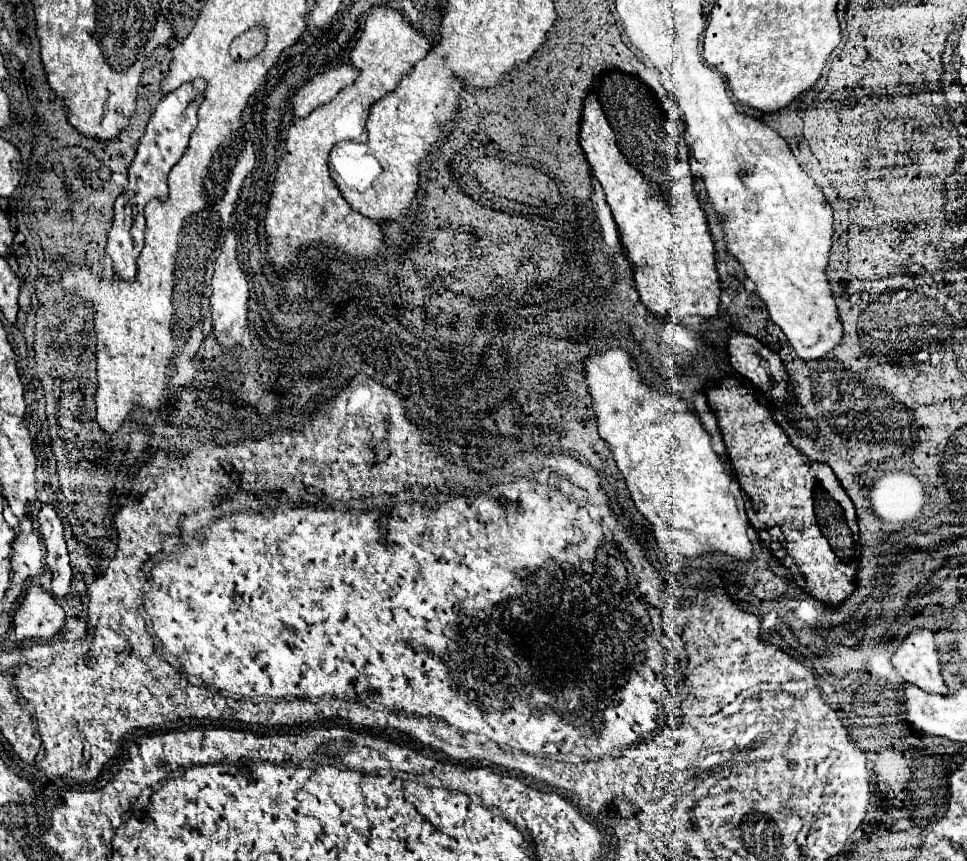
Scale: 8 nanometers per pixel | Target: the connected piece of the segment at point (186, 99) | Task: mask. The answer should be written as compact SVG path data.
M196 79L192 83L180 85L176 91L170 91L160 105L156 107L154 115L148 121L146 133L138 141L136 157L128 169L128 185L118 195L114 203L114 225L108 235L106 253L112 259L114 275L122 281L132 281L136 277L136 257L144 247L144 205L152 199L166 199L168 197L168 173L180 161L188 147L190 133L194 131L198 119L196 111L204 101L206 83L204 79Z

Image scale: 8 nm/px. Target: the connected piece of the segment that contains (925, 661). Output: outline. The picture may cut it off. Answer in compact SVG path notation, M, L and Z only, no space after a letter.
M914 629L906 635L892 657L892 665L906 683L932 693L932 679L942 679L934 633L928 629Z

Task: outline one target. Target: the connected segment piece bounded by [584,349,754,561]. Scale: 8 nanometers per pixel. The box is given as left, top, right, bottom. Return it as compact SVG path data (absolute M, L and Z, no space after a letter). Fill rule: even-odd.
M610 349L606 351L602 357L590 357L586 363L586 383L590 387L590 395L592 395L592 407L594 407L594 413L598 417L598 433L604 435L604 439L610 443L612 447L612 453L614 453L614 461L618 465L618 469L622 471L624 479L626 479L626 487L634 499L634 505L636 509L650 521L652 525L652 531L654 531L654 537L656 537L656 545L662 549L664 557L669 561L674 555L684 555L684 557L704 557L712 551L720 551L724 555L728 555L732 561L750 561L754 557L754 547L752 547L752 537L750 537L750 527L748 523L744 523L744 517L740 515L740 509L736 505L736 499L730 495L730 475L724 473L724 467L718 459L718 455L714 453L712 449L712 443L710 443L710 435L704 431L700 419L696 417L694 411L688 409L688 405L682 401L682 399L676 399L668 393L662 393L662 391L654 391L652 387L644 385L642 379L640 379L640 373L638 373L638 367L636 363L632 361L632 357L622 351L622 349Z

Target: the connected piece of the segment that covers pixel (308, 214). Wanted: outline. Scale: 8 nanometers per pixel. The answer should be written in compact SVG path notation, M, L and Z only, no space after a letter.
M378 5L366 17L356 47L350 53L350 61L360 69L358 79L342 89L330 103L314 109L308 117L296 119L286 135L284 155L276 167L276 179L268 199L268 211L264 219L266 231L266 257L282 279L282 289L286 301L300 301L306 297L306 273L298 267L298 257L316 245L326 245L328 251L340 253L340 257L374 259L384 247L384 231L372 219L356 213L334 187L328 175L328 155L338 141L367 141L366 117L374 101L382 99L386 93L394 91L404 75L424 59L432 49L432 39L436 35L436 25L442 11L438 7L424 7L424 19L420 27L410 25L400 11Z

